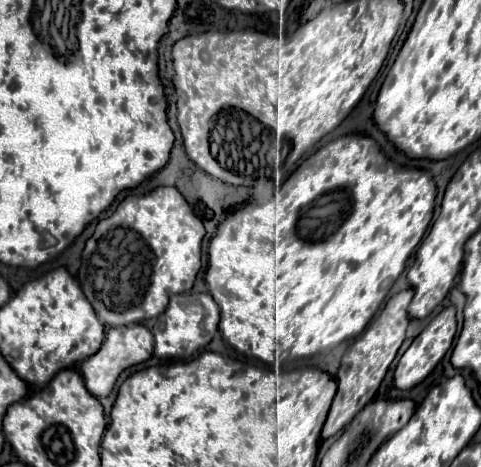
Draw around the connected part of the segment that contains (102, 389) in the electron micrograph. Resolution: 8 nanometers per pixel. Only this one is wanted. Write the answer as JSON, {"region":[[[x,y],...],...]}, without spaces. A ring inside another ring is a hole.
{"region":[[[129,324],[129,326],[115,326],[115,328],[107,328],[105,332],[105,340],[101,344],[101,348],[85,358],[81,364],[79,364],[79,372],[83,374],[85,378],[85,386],[89,388],[89,392],[93,392],[93,396],[101,398],[101,396],[107,396],[117,380],[117,376],[133,366],[133,364],[139,364],[139,362],[145,362],[149,360],[153,354],[153,334],[147,326],[143,324]]]}

